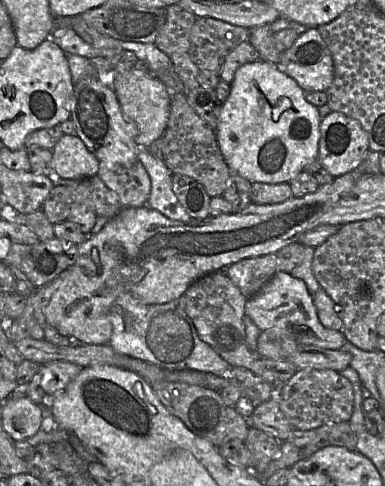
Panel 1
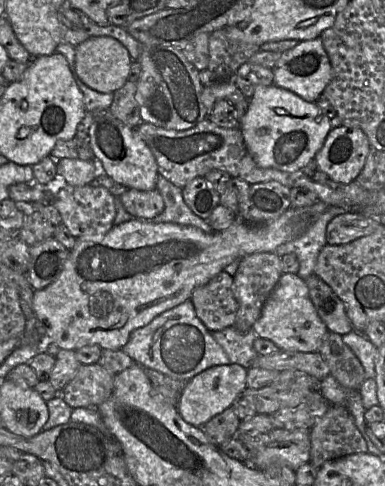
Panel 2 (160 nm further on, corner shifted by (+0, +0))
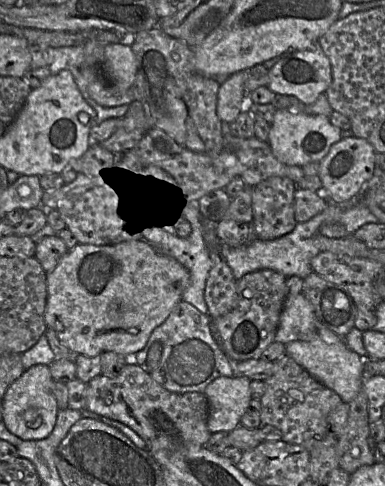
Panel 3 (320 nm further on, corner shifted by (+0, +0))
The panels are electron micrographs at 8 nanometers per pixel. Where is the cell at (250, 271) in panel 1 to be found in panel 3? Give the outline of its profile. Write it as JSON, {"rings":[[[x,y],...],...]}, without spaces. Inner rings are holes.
{"rings":[[[263,269],[236,280],[236,302],[232,310],[212,321],[213,335],[225,355],[237,362],[259,359],[267,346],[275,341],[280,315],[288,296],[286,276]]]}

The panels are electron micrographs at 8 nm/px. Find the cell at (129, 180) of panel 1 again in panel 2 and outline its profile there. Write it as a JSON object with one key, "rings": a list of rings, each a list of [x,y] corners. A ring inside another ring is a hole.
{"rings":[[[128,188],[119,196],[125,210],[137,219],[152,219],[164,210],[164,200],[158,189],[142,191]]]}

